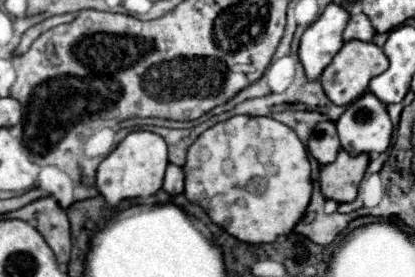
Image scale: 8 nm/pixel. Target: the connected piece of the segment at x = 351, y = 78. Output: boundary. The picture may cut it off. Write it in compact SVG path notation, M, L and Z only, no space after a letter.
M349 41L341 47L341 51L333 57L331 65L323 71L321 75L321 85L325 89L325 95L335 103L335 105L349 105L357 97L361 97L367 91L369 81L383 73L389 67L389 61L375 43L365 43L365 41Z

